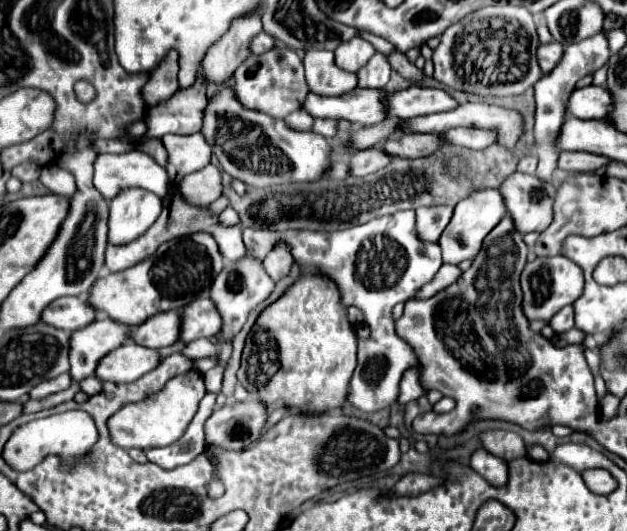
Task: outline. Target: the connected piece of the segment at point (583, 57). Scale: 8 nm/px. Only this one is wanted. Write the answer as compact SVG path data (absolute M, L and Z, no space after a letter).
M599 31L597 35L583 39L579 43L573 43L565 49L563 59L559 61L559 65L543 75L543 79L539 83L535 83L533 91L535 91L535 151L539 157L539 167L535 171L535 175L539 175L539 179L551 179L551 173L555 171L555 163L557 163L557 155L559 149L555 147L555 135L559 133L559 127L563 125L565 117L563 117L563 103L567 103L567 93L571 93L575 89L575 83L585 77L585 75L593 75L597 69L601 69L603 65L607 65L611 57L609 51L609 43L605 37L605 31Z

